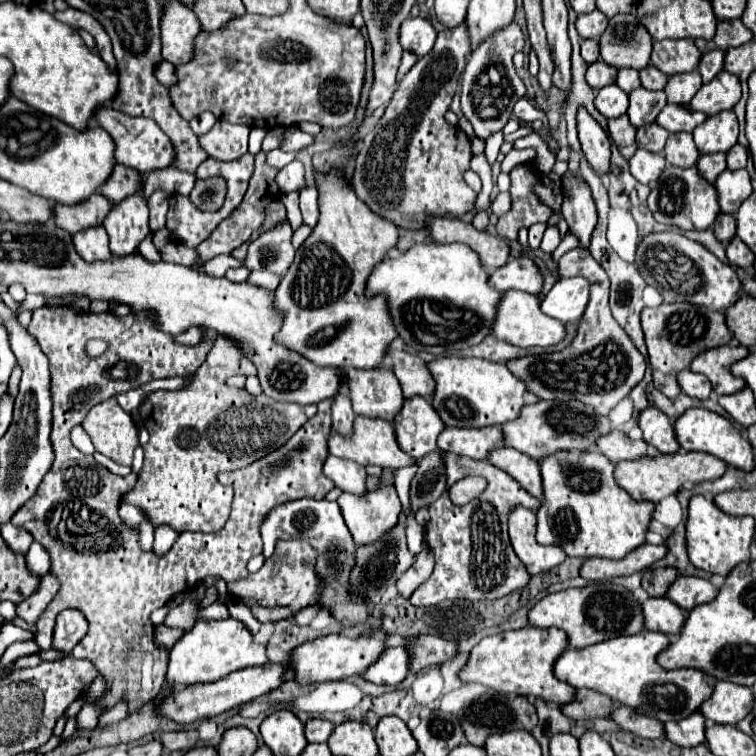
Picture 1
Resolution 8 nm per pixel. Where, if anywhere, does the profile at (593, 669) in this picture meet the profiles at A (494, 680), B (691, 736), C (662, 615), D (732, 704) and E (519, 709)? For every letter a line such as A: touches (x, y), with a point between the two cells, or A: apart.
A: touches (557, 677)
B: touches (680, 719)
C: touches (657, 631)
D: touches (706, 698)
E: apart

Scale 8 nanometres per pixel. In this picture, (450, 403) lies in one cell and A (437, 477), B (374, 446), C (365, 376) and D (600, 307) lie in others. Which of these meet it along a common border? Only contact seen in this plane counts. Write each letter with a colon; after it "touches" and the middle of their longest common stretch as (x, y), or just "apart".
A: apart
B: apart
C: apart
D: touches (515, 376)

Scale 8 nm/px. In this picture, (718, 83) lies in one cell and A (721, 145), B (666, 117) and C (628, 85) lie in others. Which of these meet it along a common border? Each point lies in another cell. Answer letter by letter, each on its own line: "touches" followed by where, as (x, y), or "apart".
A: touches (720, 112)
B: touches (698, 110)
C: apart

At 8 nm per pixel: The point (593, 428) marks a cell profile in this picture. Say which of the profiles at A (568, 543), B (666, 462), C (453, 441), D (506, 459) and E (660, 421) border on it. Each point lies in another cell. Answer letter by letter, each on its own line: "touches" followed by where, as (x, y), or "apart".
A: touches (566, 449)
B: apart
C: touches (502, 434)
D: touches (521, 452)
E: apart

